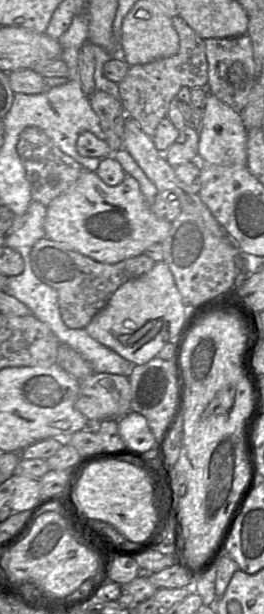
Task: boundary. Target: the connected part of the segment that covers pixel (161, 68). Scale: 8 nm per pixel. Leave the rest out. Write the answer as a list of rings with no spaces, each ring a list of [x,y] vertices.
[[[180,17],[172,18],[179,37],[178,52],[143,65],[132,65],[127,75],[118,84],[119,100],[127,116],[133,118],[141,130],[153,137],[161,120],[167,117],[169,104],[182,87],[207,88],[208,61],[204,40]]]

